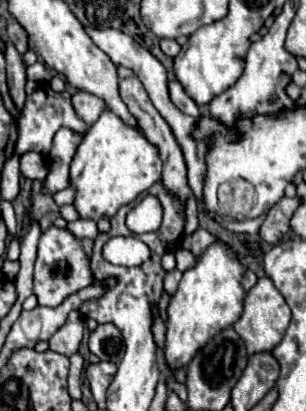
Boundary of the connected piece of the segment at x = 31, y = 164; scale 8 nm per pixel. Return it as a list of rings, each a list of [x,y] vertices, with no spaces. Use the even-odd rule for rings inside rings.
[[[28,152],[20,158],[20,172],[30,180],[44,180],[48,176],[48,166],[44,156],[38,152]]]

